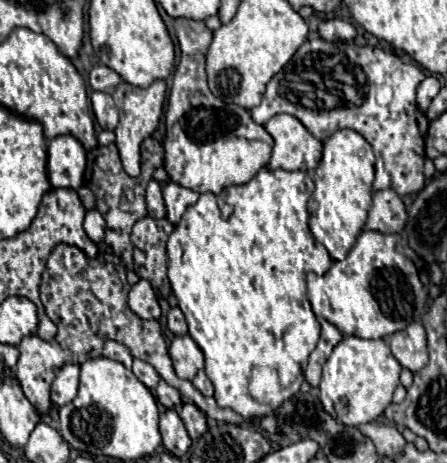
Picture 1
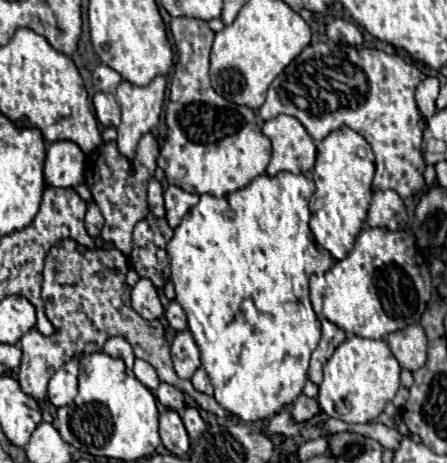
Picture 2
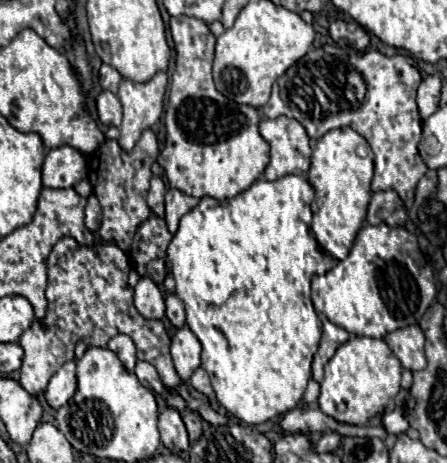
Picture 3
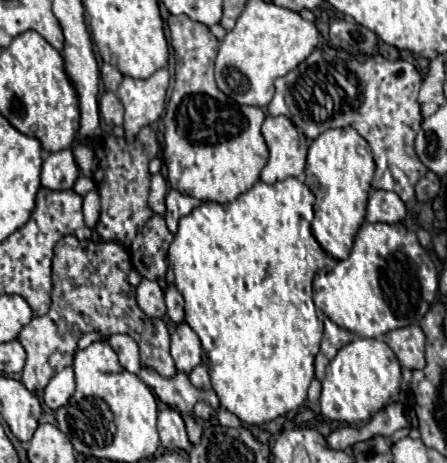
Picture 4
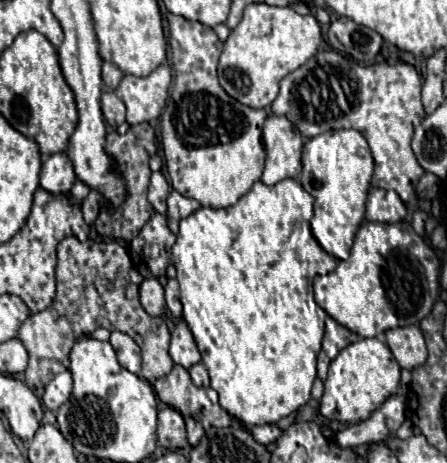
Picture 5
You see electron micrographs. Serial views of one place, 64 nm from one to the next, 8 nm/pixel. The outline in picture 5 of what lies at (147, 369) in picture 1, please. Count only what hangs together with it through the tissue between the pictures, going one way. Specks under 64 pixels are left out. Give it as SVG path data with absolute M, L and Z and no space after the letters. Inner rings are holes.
M178 364L168 376L162 376L152 382L152 386L164 404L176 408L184 416L200 418L206 430L210 426L240 426L234 416L220 410L218 394L212 388L196 388L188 376L188 370L180 368Z

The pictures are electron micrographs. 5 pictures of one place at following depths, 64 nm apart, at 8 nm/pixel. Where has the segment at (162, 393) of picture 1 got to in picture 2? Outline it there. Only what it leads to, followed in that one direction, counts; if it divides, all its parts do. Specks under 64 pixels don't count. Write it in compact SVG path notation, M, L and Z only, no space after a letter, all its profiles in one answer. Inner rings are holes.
M160 384L158 390L156 390L156 398L160 404L164 404L166 408L172 408L176 412L182 412L186 408L186 402L184 402L184 394L180 390L176 390L174 386L170 384Z

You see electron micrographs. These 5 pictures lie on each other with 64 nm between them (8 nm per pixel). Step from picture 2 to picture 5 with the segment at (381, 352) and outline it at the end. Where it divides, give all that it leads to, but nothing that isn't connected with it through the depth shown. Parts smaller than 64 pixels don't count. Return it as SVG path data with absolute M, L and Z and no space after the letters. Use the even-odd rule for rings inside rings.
M362 338L348 344L330 362L328 378L324 380L324 396L320 400L320 414L328 420L356 424L366 420L382 406L386 398L396 394L400 384L400 366L390 348L378 338Z

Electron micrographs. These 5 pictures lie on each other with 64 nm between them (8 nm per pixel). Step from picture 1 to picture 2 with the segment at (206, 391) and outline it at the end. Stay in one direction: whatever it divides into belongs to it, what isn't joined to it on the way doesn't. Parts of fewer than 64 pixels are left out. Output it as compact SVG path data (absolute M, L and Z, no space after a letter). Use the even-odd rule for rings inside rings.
M198 368L198 370L196 370L196 374L192 376L192 384L194 384L194 388L196 388L198 392L204 392L204 394L212 396L212 384L210 384L210 378L208 378L208 374L204 372L204 368Z

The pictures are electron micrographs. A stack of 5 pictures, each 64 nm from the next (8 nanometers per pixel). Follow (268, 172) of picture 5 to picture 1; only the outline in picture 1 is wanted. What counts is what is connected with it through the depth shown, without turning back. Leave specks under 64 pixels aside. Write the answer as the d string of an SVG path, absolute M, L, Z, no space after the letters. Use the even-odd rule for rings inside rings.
M276 114L264 126L274 138L274 150L268 168L288 168L314 172L322 158L322 142L290 114Z

